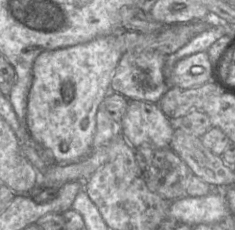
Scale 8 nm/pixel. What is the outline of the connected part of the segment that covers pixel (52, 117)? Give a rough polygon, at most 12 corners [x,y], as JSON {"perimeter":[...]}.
{"perimeter":[[117,34],[40,53],[26,127],[56,163],[92,151]]}

